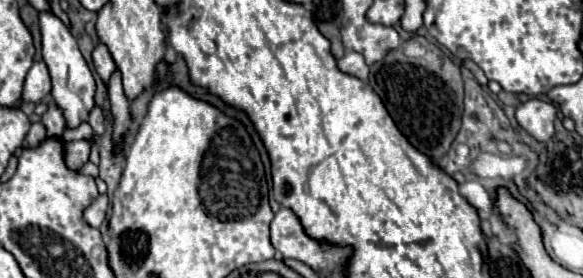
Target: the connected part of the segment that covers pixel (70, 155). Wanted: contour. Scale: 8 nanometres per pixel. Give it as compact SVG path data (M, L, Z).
M78 140L70 143L65 153L65 163L71 170L80 171L81 161L82 167L89 161L91 144L86 140Z

